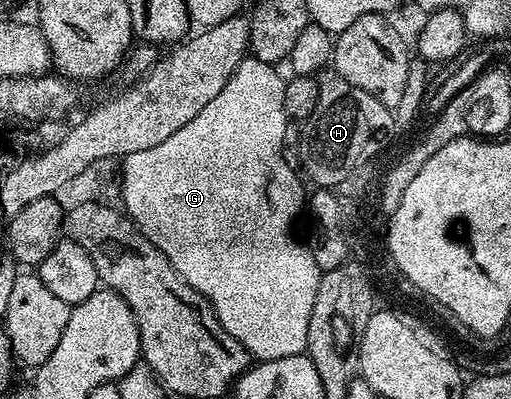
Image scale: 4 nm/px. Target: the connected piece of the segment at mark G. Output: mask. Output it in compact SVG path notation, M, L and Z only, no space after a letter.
M248 56L221 87L221 95L201 107L201 115L189 119L165 143L157 143L149 151L133 151L121 161L126 216L211 304L221 327L260 362L297 356L306 350L309 315L321 276L314 252L291 234L295 216L305 208L305 185L283 154L289 118L283 106L285 77L279 71Z

